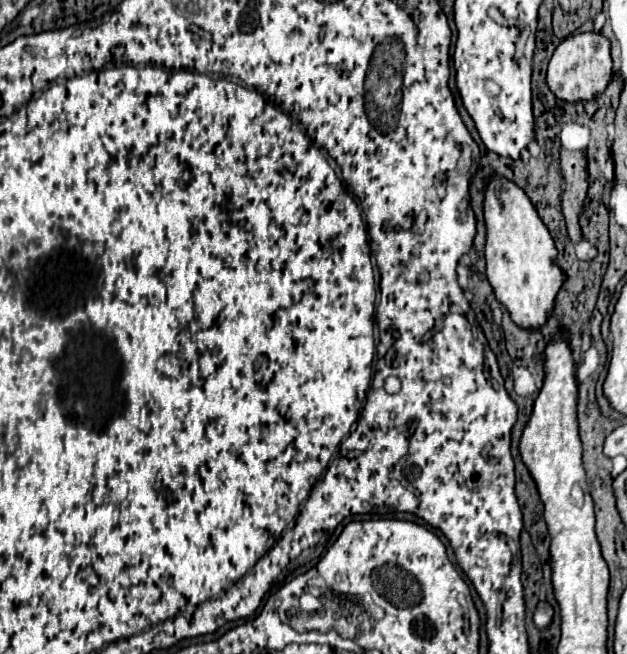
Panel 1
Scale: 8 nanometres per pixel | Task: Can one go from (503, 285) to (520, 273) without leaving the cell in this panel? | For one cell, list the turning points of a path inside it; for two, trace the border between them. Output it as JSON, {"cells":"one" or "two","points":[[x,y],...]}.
{"cells":"one","points":[[513,281]]}

